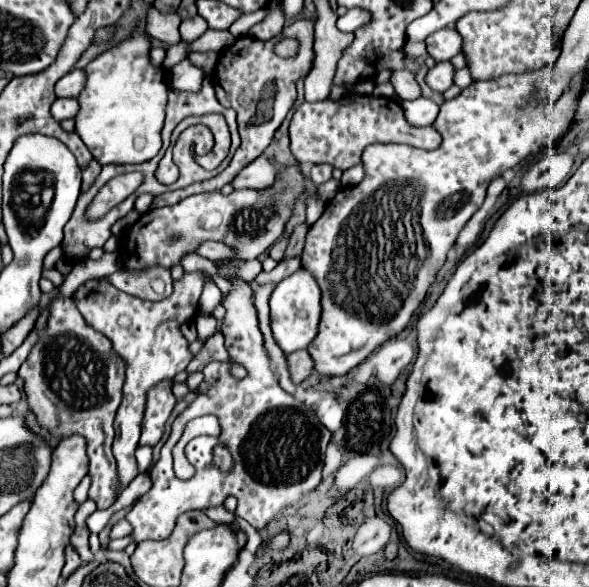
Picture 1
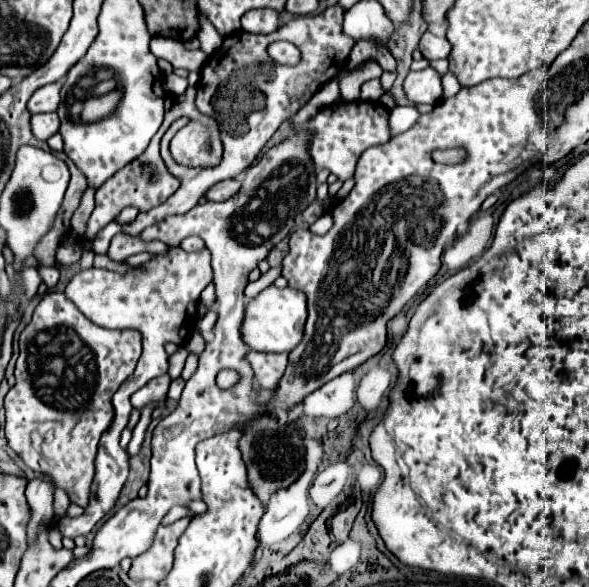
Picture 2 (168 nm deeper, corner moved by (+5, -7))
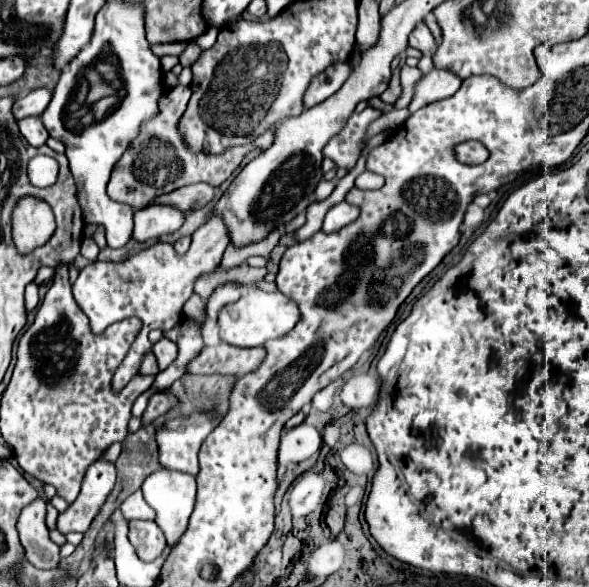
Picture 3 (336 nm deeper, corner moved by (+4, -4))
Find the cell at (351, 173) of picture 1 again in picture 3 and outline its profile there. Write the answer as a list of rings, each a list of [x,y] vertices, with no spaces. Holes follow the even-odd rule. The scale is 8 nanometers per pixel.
[[[320,181],[316,191],[314,191],[314,199],[316,201],[324,201],[326,197],[330,197],[330,193],[334,191],[334,185],[336,185],[334,181]]]

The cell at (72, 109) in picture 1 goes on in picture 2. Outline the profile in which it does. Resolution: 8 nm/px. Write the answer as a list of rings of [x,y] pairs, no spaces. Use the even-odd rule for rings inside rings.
[[[47,112],[47,114],[35,114],[31,116],[31,128],[33,128],[33,134],[39,138],[39,140],[47,140],[51,138],[53,134],[59,132],[59,114],[57,112]]]

